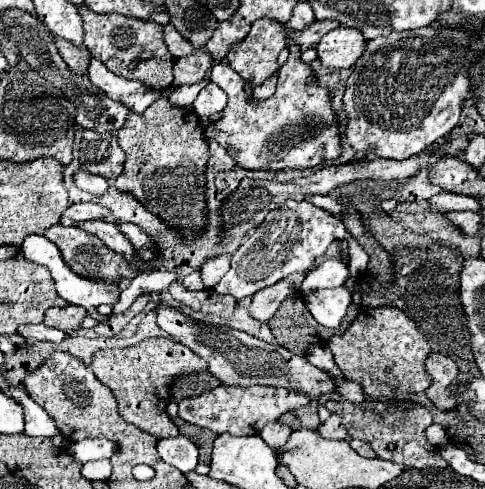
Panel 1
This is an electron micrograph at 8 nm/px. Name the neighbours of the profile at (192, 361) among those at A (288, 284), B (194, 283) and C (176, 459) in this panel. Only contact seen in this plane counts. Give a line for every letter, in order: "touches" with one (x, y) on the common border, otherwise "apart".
A: apart
B: apart
C: touches (169, 437)

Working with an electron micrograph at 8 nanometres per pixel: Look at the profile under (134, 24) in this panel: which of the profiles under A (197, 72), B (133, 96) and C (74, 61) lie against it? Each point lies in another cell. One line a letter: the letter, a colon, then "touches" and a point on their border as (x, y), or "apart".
A: touches (172, 72)
B: touches (127, 77)
C: touches (88, 50)

